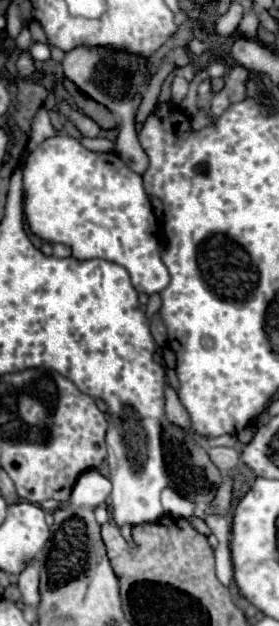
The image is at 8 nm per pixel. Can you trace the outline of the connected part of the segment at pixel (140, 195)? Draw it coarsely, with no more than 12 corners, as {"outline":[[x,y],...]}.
{"outline":[[47,138],[23,170],[33,234],[169,284],[141,176]]}

